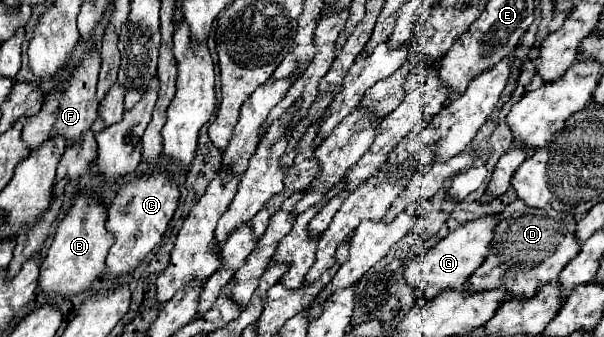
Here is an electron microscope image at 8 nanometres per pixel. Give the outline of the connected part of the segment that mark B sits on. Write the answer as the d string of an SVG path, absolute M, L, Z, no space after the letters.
M80 195L66 217L62 219L54 241L48 249L48 255L40 263L40 275L38 275L38 287L44 295L62 295L62 297L74 297L78 293L84 293L90 289L92 281L96 281L106 271L106 255L110 249L110 233L104 227L106 223L106 211L100 205L98 199Z

